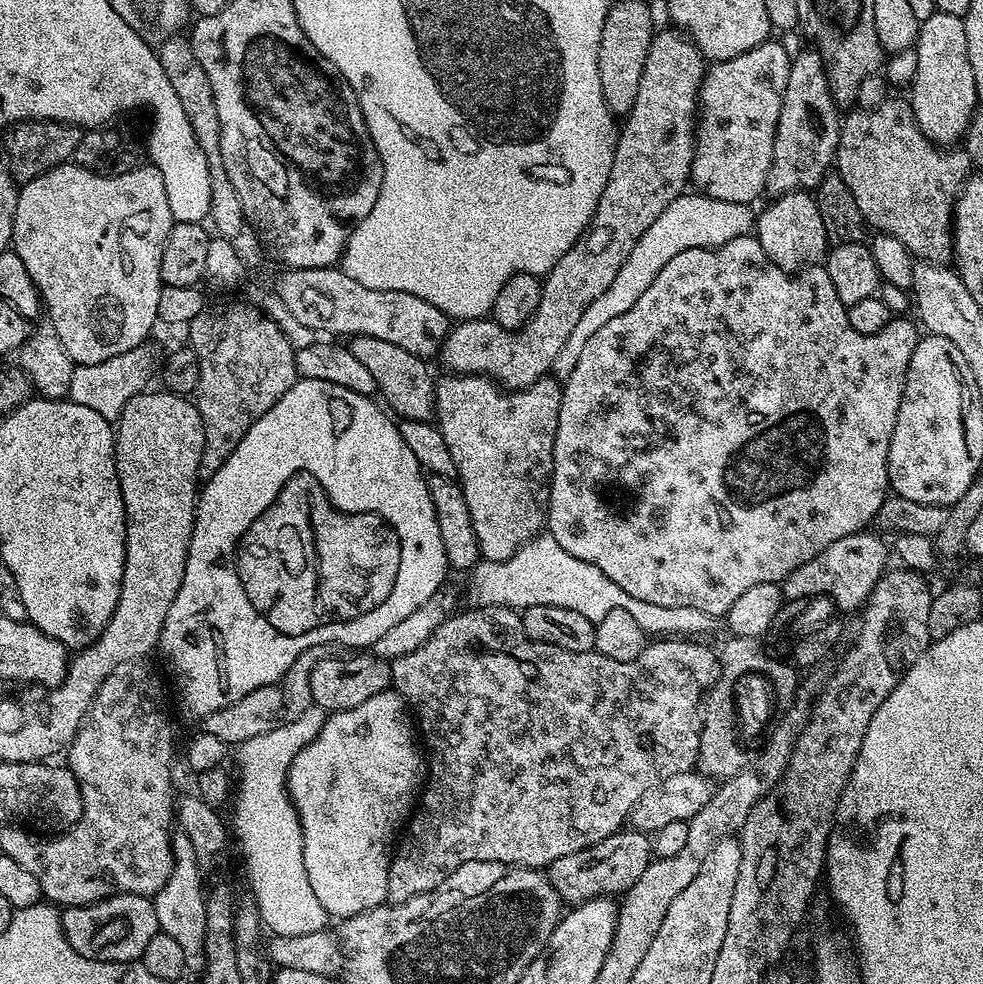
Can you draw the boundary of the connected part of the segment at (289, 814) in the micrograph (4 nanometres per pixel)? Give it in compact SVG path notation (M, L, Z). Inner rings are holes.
M313 703L302 710L294 722L286 722L286 726L278 726L278 730L250 738L239 745L237 751L240 752L236 756L240 780L238 776L230 824L233 829L240 828L240 852L248 855L248 872L256 876L254 895L263 927L277 936L322 932L327 925L324 923L330 920L328 911L310 887L310 878L306 878L302 826L286 787L290 762L305 746L314 742L325 719L324 709Z

